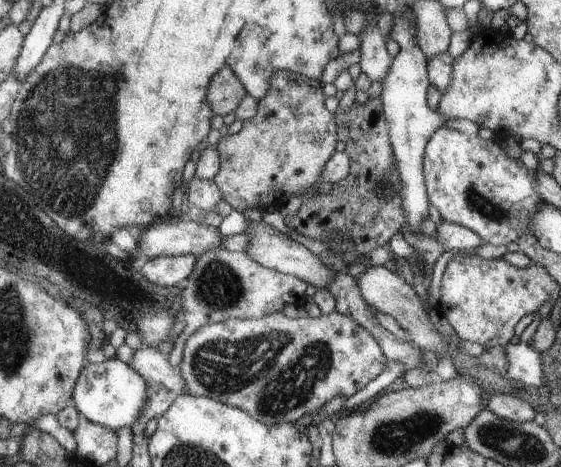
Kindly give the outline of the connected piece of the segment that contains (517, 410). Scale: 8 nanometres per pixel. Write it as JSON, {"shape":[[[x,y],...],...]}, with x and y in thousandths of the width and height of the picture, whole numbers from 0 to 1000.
{"shape":[[[875,844],[865,854],[865,874],[877,880],[902,901],[916,906],[938,906],[955,893],[957,882],[950,876],[945,861],[925,848]]]}

